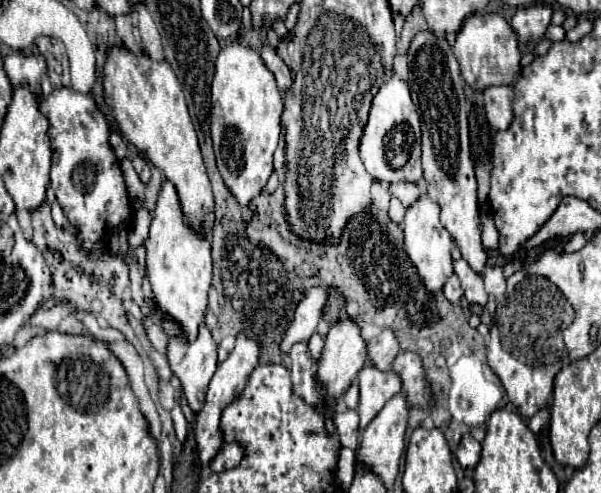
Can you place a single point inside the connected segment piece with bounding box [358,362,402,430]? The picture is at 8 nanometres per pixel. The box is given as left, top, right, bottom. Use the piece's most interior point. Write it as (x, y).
(376, 387)

